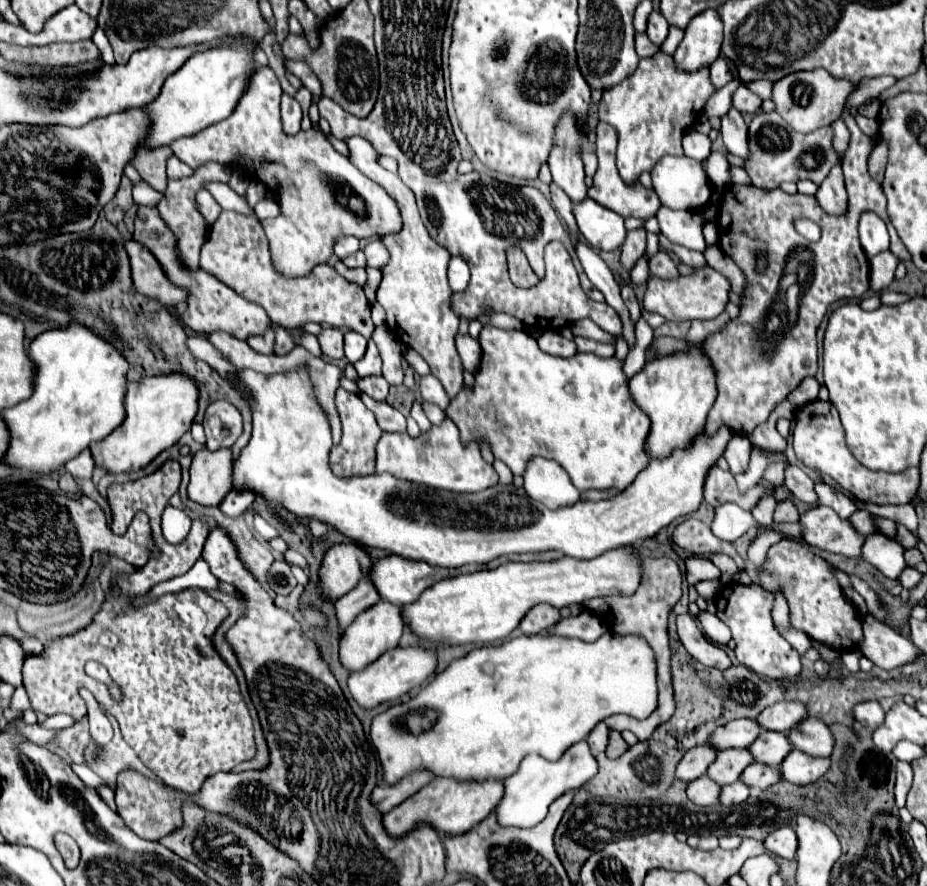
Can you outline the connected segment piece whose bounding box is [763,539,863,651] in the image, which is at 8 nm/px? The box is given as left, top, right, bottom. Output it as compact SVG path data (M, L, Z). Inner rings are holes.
M783 539L781 543L773 545L767 551L767 559L763 565L771 573L763 573L763 587L767 591L773 591L777 587L783 589L789 611L791 611L791 623L793 627L807 633L811 639L831 645L837 651L847 651L855 645L859 645L863 631L861 631L861 619L841 593L841 587L837 579L831 575L831 567L825 559L813 555L809 547L803 547L801 543Z

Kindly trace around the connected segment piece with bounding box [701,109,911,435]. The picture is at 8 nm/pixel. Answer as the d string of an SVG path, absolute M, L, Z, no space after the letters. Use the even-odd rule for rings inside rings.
M845 109L843 113L843 121L847 123L849 131L851 131L851 141L849 141L849 149L843 155L843 175L845 175L845 185L847 185L847 193L849 193L849 209L845 215L833 217L827 215L815 197L803 197L801 193L795 195L787 195L781 189L775 191L763 191L757 187L739 187L733 185L731 189L727 189L725 197L723 197L723 205L721 205L721 213L719 213L719 241L721 241L721 249L741 267L741 271L747 277L747 291L743 297L743 305L741 305L741 315L739 319L731 321L721 333L711 335L709 339L703 341L703 351L707 351L715 371L717 371L717 401L713 405L713 409L709 411L707 417L707 433L717 431L719 425L729 425L735 433L741 435L749 435L757 425L765 423L769 413L775 409L777 403L781 403L805 377L815 375L817 373L817 363L819 363L819 355L817 355L817 327L821 325L827 307L839 299L857 299L861 297L867 289L869 289L869 261L863 251L859 237L857 237L857 221L859 215L864 211L873 211L877 213L885 223L890 235L889 250L901 261L909 261L911 255L907 251L905 245L897 235L894 227L889 221L887 214L887 199L883 195L883 189L879 183L875 183L875 179L871 179L869 171L867 171L867 161L869 155L873 151L871 145L871 137L867 137L855 123L855 119L849 115L849 111ZM795 217L807 217L813 219L815 223L821 225L823 235L817 243L811 243L807 239L803 239L795 227L793 227L793 219ZM761 249L769 255L769 267L765 273L757 273L755 269L755 251ZM793 263L797 267L797 287L799 287L799 297L797 297L797 313L789 313L787 305L785 305L785 291L781 291L781 277L785 275L787 265Z

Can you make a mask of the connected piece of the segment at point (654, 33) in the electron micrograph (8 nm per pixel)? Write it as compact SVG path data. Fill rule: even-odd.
M653 11L649 15L649 21L647 21L647 35L649 35L649 39L659 47L665 41L667 33L669 33L669 23L663 19L661 13Z

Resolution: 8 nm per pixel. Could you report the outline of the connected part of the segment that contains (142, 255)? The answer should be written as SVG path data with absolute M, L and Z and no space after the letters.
M129 239L127 241L127 253L131 259L135 289L139 293L143 293L151 299L157 299L161 303L167 303L169 307L175 307L187 299L189 291L167 279L159 261L153 257L153 253L147 247Z

